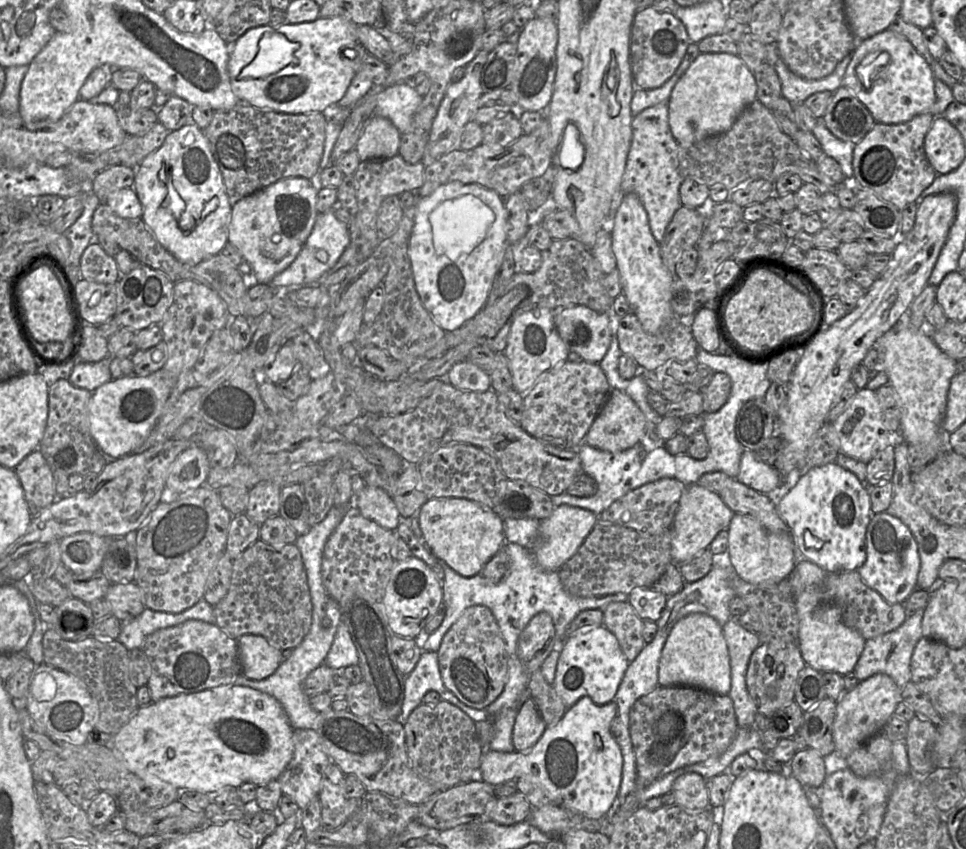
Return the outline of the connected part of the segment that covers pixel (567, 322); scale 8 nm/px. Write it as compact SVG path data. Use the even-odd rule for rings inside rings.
M576 305L556 308L552 314L556 329L571 352L577 353L589 363L599 363L604 358L613 337L611 319L607 313L597 312L584 305Z

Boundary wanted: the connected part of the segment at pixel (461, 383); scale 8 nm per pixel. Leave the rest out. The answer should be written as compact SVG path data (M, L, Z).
M468 359L456 363L448 372L446 380L465 391L485 392L491 389L490 374Z

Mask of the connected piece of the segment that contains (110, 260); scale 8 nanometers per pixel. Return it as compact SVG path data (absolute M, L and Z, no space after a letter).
M94 240L80 259L82 279L100 283L116 284L121 273L114 257L109 256Z

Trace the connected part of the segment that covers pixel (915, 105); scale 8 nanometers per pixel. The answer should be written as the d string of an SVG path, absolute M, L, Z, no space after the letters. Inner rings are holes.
M890 29L857 42L851 53L842 86L854 93L878 123L899 124L910 121L919 114L932 114L936 102L935 77L931 66L906 38ZM873 52L888 53L888 63L875 69L873 75L871 74L872 79L865 83L856 68L867 54Z

